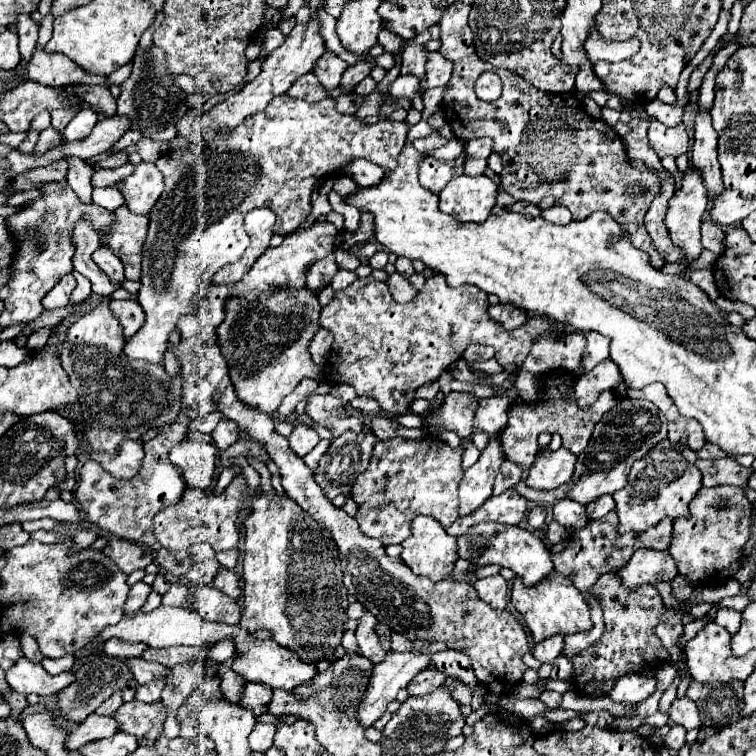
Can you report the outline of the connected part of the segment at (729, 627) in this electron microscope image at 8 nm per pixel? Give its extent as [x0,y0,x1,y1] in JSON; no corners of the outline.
[715,608,741,634]

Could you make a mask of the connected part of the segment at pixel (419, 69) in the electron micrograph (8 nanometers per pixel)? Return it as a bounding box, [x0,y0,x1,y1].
[401,42,427,80]

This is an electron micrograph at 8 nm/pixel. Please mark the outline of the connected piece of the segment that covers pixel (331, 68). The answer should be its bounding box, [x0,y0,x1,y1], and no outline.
[313,50,347,92]

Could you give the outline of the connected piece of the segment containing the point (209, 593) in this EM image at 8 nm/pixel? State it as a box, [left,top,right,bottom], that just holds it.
[193,586,241,624]

